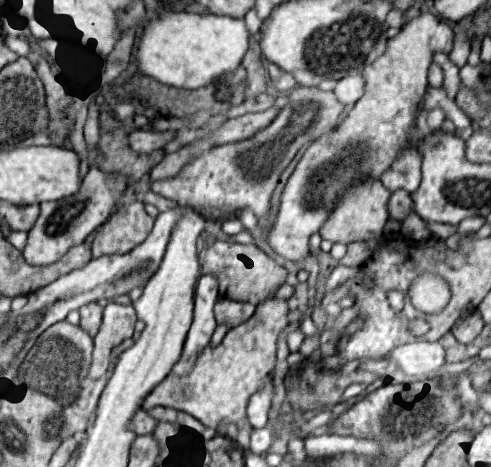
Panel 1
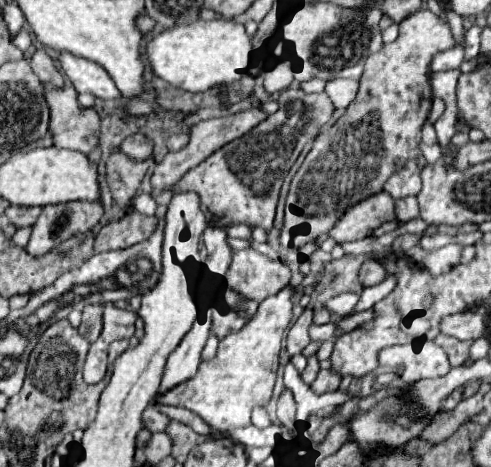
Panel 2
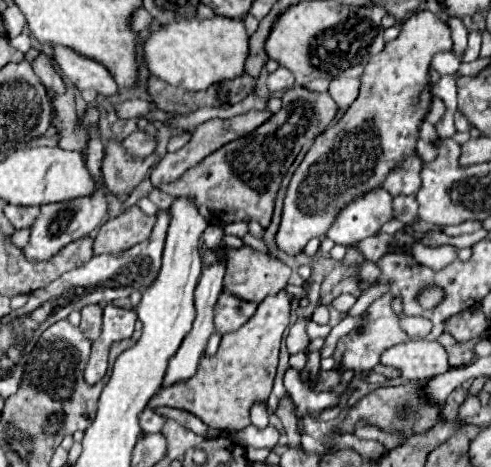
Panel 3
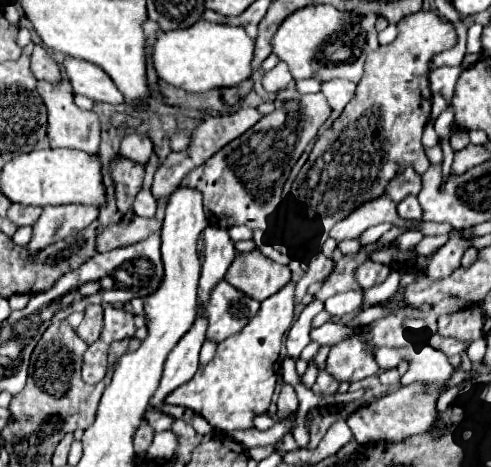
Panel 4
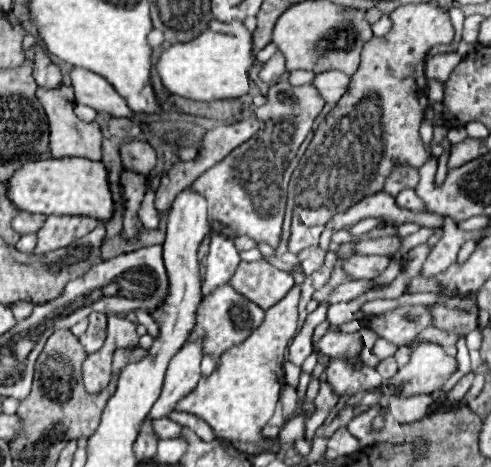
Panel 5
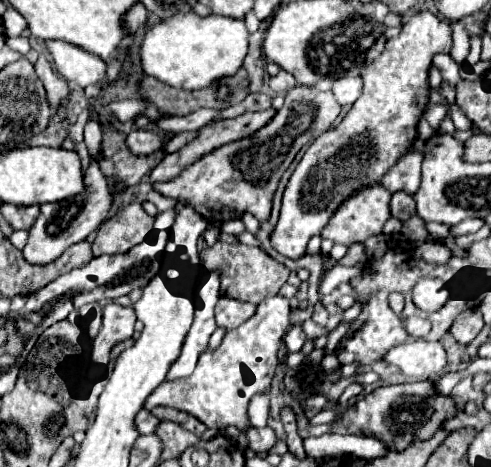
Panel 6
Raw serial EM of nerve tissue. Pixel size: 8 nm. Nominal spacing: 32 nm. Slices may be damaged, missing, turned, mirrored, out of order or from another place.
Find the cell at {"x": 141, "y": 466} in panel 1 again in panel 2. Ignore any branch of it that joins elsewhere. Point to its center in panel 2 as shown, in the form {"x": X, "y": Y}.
{"x": 160, "y": 446}

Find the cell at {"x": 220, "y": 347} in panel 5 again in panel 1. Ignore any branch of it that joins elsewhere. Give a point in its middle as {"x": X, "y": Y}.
{"x": 229, "y": 312}

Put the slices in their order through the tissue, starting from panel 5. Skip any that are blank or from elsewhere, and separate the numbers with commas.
5, 4, 2, 3, 6, 1

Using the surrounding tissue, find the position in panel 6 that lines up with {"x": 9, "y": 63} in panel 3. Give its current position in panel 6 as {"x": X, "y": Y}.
{"x": 9, "y": 63}

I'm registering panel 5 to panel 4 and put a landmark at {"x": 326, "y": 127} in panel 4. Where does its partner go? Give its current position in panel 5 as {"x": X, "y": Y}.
{"x": 323, "y": 119}

